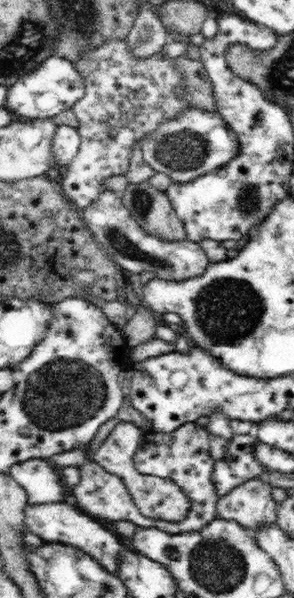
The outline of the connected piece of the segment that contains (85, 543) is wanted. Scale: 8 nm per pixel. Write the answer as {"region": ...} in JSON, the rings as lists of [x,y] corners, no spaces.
{"region":[[[61,502],[44,503],[43,506],[27,504],[25,520],[27,521],[27,530],[41,538],[44,543],[72,545],[84,554],[88,554],[90,558],[94,558],[109,574],[116,575],[116,578],[119,578],[119,569],[116,569],[116,557],[124,549],[124,543],[114,533],[110,533],[104,525],[94,521],[93,517],[88,517],[88,515],[80,513],[78,509],[66,505],[66,502]]]}

